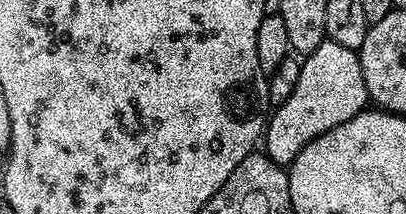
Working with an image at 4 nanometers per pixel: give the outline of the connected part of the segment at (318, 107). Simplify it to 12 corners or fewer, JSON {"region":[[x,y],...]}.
{"region":[[325,40],[262,139],[287,168],[369,102],[359,53]]}

